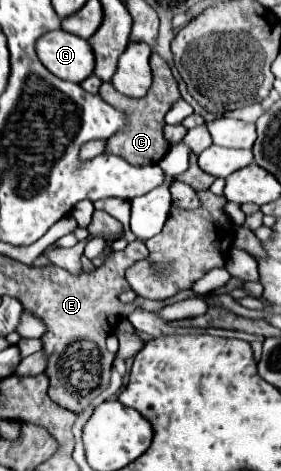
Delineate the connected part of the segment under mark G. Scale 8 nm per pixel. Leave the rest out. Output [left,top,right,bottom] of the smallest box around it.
[35,31,95,83]

